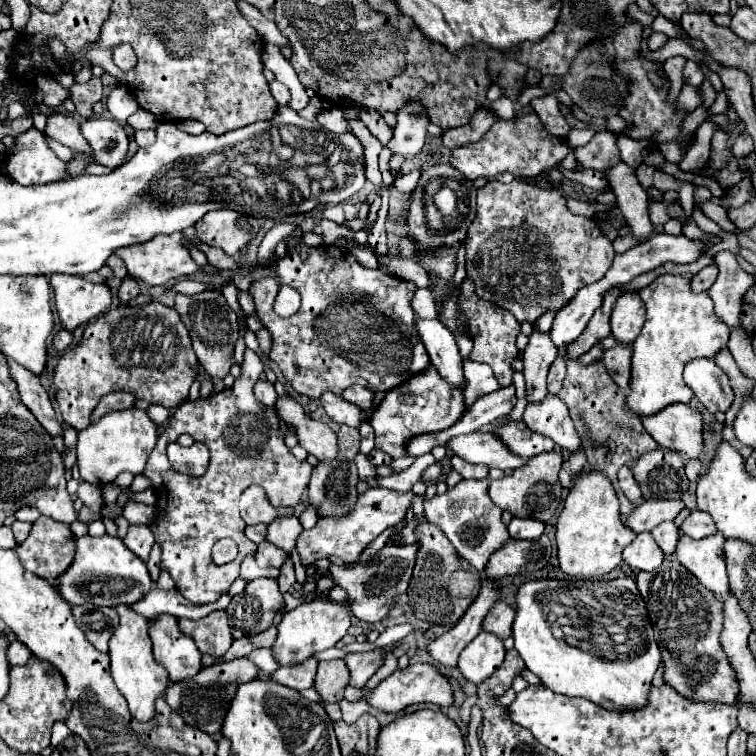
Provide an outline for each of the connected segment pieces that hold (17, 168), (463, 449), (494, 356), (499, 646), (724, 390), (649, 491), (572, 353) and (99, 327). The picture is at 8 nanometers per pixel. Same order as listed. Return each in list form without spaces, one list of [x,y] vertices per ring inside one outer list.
[[[31,127],[15,141],[15,151],[7,159],[7,173],[13,181],[19,185],[43,185],[67,177],[67,163],[53,153],[43,131]]]
[[[469,433],[459,435],[447,443],[455,455],[469,463],[481,463],[503,471],[513,471],[523,465],[523,459],[509,451],[509,447],[493,433]]]
[[[469,279],[463,281],[463,291],[459,295],[459,305],[461,305],[463,317],[469,321],[469,331],[471,331],[473,341],[475,341],[475,347],[473,347],[469,359],[491,365],[499,385],[511,385],[511,379],[513,379],[511,363],[519,353],[519,349],[515,345],[517,335],[519,335],[519,323],[515,321],[515,317],[509,311],[503,311],[497,305],[479,299],[475,295],[475,287]]]
[[[481,631],[459,655],[459,669],[465,679],[473,683],[481,683],[491,677],[495,669],[501,667],[505,657],[505,647],[501,639],[495,635]]]
[[[693,359],[687,363],[685,383],[711,413],[727,411],[733,403],[733,389],[727,375],[711,359]]]
[[[655,449],[643,453],[631,467],[643,499],[679,499],[689,489],[685,457],[673,451]]]
[[[617,287],[615,291],[607,291],[607,295],[603,297],[601,307],[595,311],[595,315],[591,317],[587,329],[579,335],[579,339],[575,339],[565,353],[565,361],[567,359],[579,359],[583,353],[587,353],[599,339],[605,339],[611,335],[611,327],[609,327],[609,315],[617,301],[617,297],[623,295],[623,291]]]
[[[149,303],[141,307],[119,307],[115,311],[107,311],[99,319],[87,323],[83,339],[69,349],[57,363],[55,369],[55,387],[57,387],[57,403],[63,415],[63,421],[77,431],[83,431],[91,423],[91,411],[97,407],[99,399],[111,391],[131,391],[139,395],[137,399],[147,399],[149,403],[159,403],[167,409],[177,407],[187,399],[189,387],[197,377],[195,371],[197,357],[191,349],[189,333],[179,319],[179,313],[161,303]]]

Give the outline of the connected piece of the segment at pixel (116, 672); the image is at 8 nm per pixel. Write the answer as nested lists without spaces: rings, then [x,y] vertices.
[[[121,603],[115,607],[119,615],[119,627],[115,627],[113,637],[109,639],[109,659],[111,659],[111,675],[115,679],[117,689],[129,703],[129,711],[139,721],[149,721],[155,715],[155,699],[167,689],[167,671],[155,663],[151,653],[149,639],[149,621],[135,613],[129,605]]]

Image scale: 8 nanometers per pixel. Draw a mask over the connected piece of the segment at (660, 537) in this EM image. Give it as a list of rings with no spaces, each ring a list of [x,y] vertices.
[[[665,521],[665,523],[657,525],[657,527],[651,531],[651,535],[655,537],[657,545],[659,545],[663,551],[667,551],[667,555],[671,555],[673,549],[675,549],[675,545],[677,545],[677,539],[679,539],[679,527],[677,527],[673,521]]]

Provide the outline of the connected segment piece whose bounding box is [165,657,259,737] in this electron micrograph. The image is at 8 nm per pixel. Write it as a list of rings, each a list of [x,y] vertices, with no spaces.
[[[245,657],[229,663],[221,661],[211,667],[203,667],[191,679],[169,685],[165,699],[171,705],[171,709],[179,711],[189,725],[209,733],[211,737],[217,737],[219,727],[223,727],[223,715],[227,715],[227,707],[231,707],[231,699],[235,699],[235,687],[239,687],[239,683],[249,683],[251,679],[257,679],[257,675],[259,667]]]

